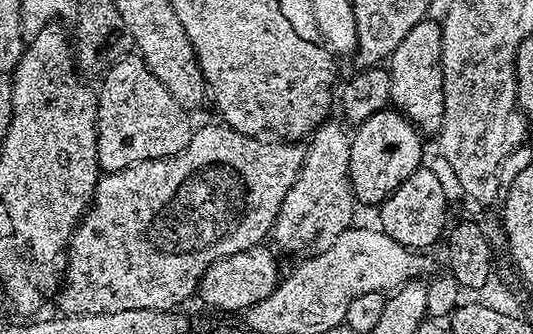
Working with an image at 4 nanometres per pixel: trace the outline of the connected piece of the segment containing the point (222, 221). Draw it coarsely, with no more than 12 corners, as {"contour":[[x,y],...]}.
{"contour":[[196,127],[100,175],[72,316],[169,312],[258,248],[304,149]]}

